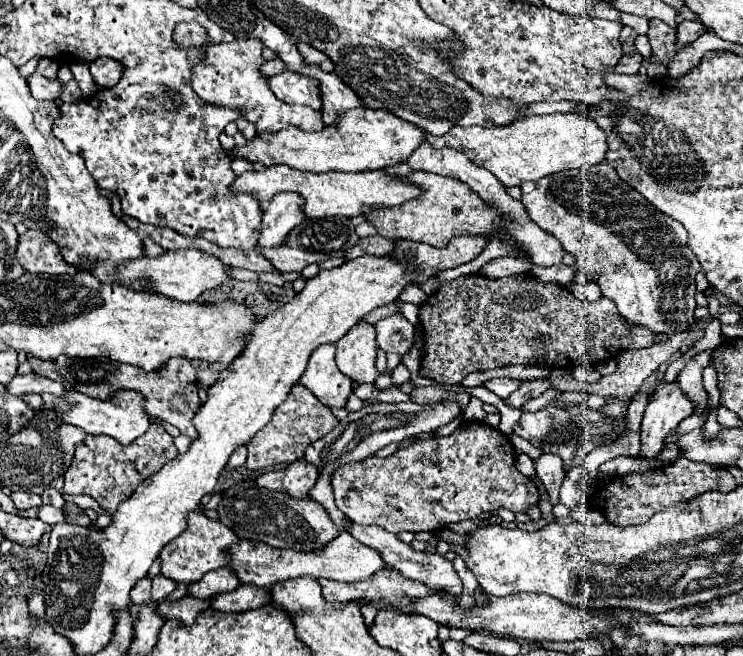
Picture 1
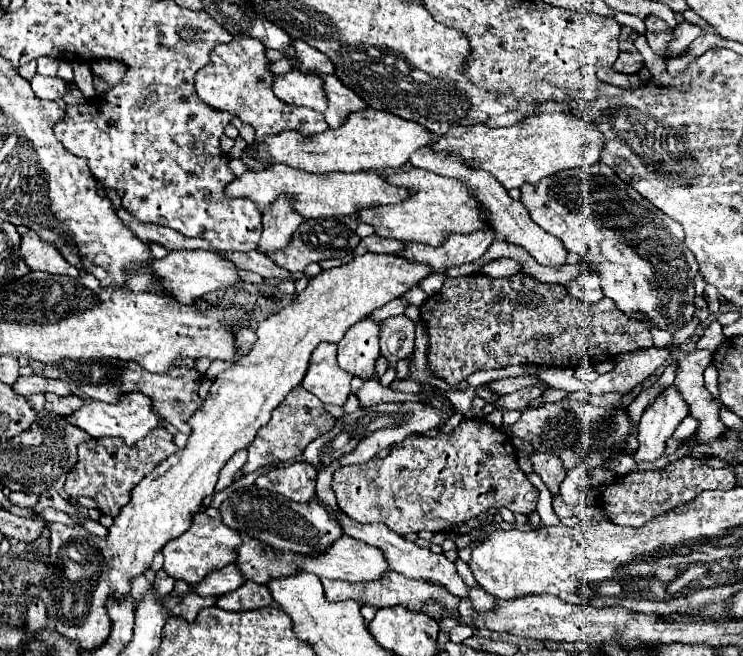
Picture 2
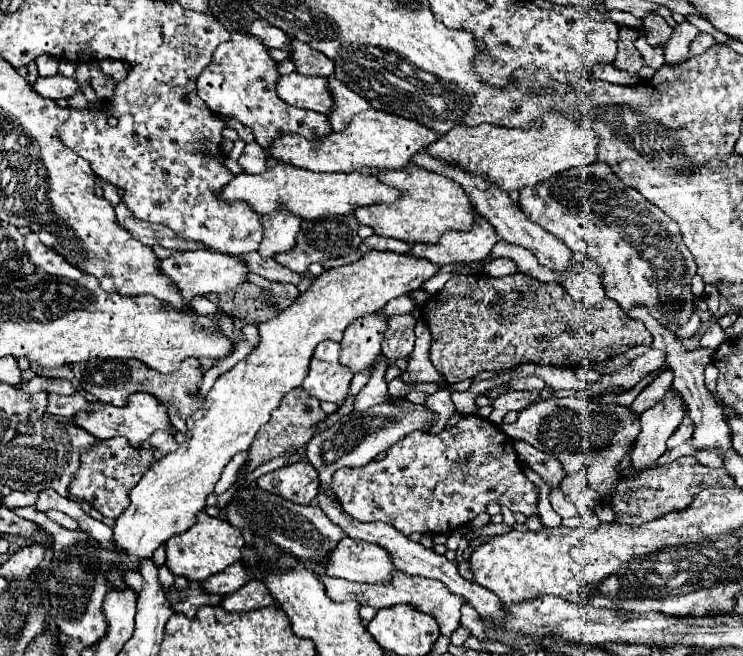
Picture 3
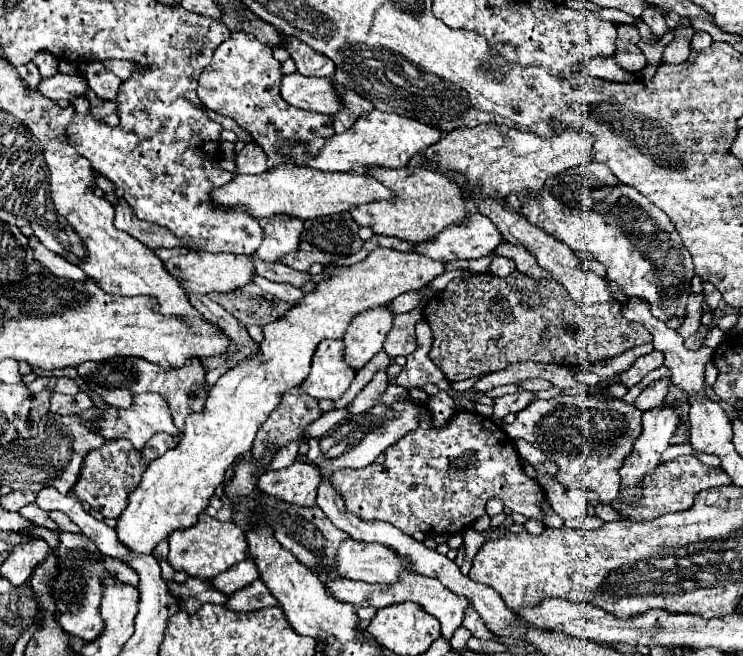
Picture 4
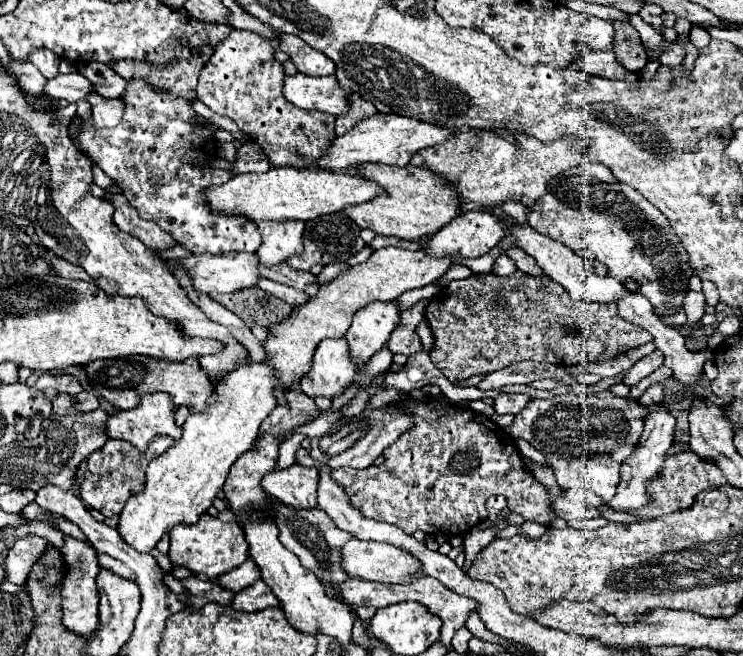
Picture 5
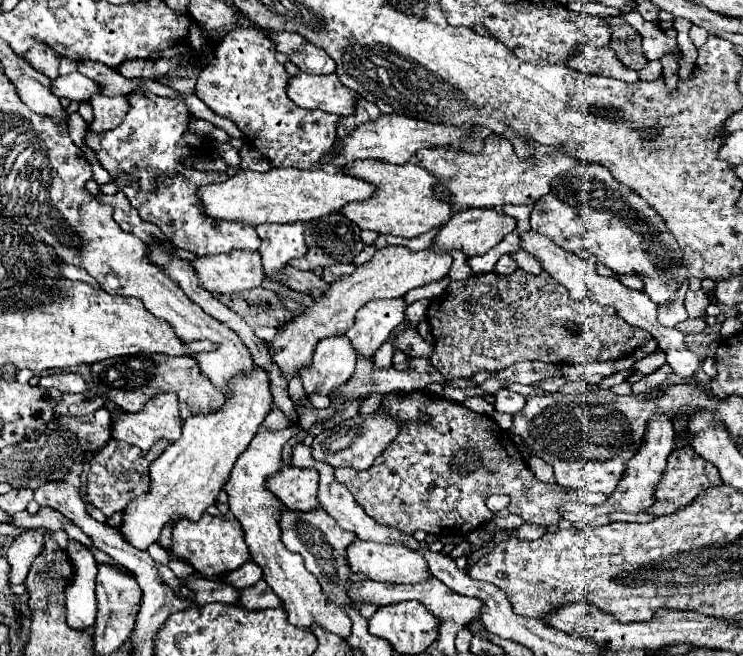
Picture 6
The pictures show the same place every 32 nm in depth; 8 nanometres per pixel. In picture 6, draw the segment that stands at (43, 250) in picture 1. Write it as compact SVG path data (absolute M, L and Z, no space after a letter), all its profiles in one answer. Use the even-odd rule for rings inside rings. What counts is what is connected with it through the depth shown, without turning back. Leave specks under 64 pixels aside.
M62 264L60 268L62 276L68 278L68 280L80 280L80 282L96 282L88 272L84 272L84 268L74 268L74 266L68 266L68 264Z

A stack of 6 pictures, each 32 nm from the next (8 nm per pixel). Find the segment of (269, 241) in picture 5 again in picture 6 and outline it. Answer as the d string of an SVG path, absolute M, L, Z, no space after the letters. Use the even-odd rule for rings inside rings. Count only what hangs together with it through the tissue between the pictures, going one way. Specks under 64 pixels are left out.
M300 222L294 224L260 224L256 228L262 244L258 252L262 254L262 266L270 280L276 274L284 274L290 262L308 252L304 242L304 228Z

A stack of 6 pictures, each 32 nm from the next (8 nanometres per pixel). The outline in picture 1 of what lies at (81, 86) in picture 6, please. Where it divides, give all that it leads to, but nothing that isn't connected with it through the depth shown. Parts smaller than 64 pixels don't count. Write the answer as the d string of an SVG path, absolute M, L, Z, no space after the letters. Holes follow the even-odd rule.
M34 72L28 78L28 86L32 90L32 96L38 100L56 100L60 98L62 92L62 82L56 80L44 80L44 76L40 76L38 72Z

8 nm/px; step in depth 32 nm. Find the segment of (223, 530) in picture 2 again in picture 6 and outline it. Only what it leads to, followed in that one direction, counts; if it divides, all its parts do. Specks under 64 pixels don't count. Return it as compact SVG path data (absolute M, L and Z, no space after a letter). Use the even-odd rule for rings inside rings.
M208 512L198 520L178 520L172 530L172 550L180 558L188 560L196 572L212 578L220 572L232 572L250 560L248 546L244 542L238 520L226 520L222 516L210 516Z

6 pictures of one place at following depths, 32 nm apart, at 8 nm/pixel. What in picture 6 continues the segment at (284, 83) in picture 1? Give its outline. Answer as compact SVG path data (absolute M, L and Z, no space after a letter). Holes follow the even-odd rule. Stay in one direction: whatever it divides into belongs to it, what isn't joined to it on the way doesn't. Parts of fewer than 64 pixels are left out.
M306 72L290 78L288 96L300 108L318 108L340 116L350 116L356 112L356 100L360 100L360 94L354 94L350 88L340 84L336 74L314 76Z

